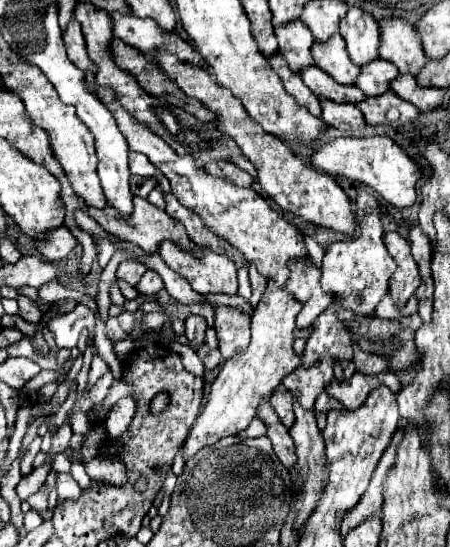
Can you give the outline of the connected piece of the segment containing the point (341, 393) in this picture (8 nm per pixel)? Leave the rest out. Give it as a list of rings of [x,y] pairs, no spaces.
[[[356,370],[350,378],[342,378],[342,380],[332,378],[326,384],[326,392],[332,398],[336,398],[338,402],[342,402],[344,408],[356,410],[366,400],[366,394],[370,394],[370,390],[374,390],[374,386],[380,386],[380,384],[390,386],[390,390],[394,390],[394,392],[398,392],[402,388],[402,384],[394,372],[362,374]]]

